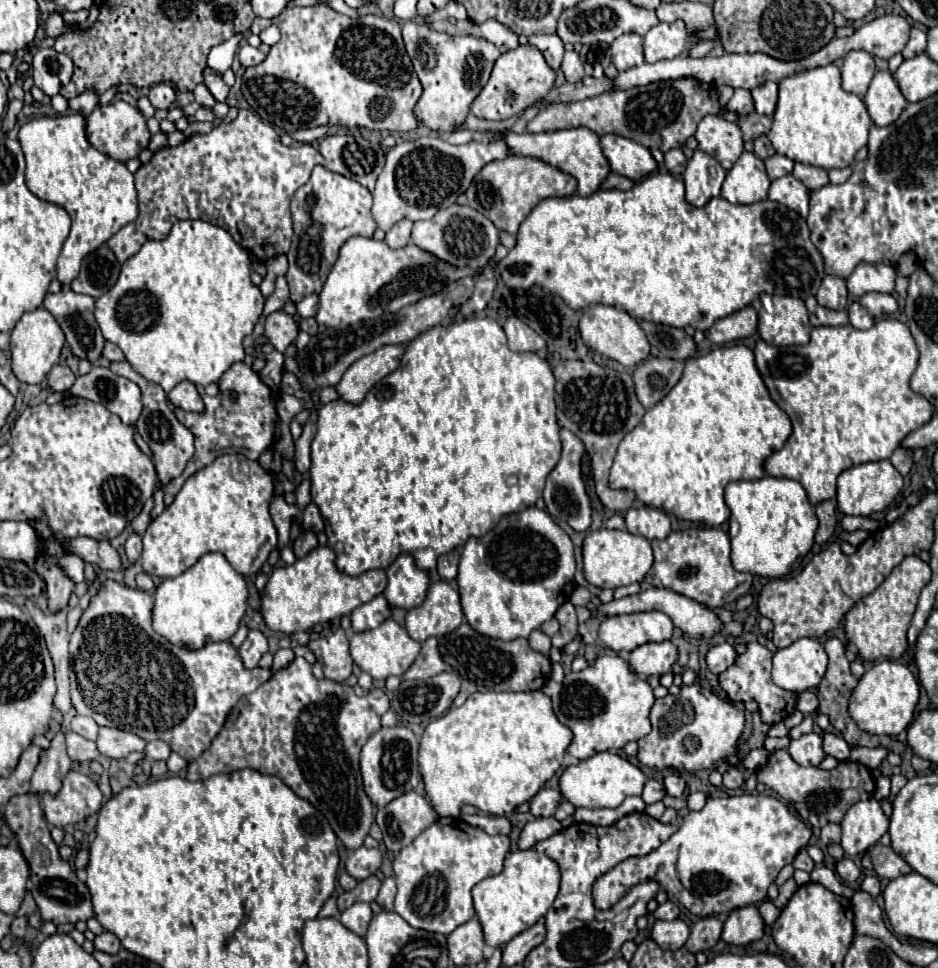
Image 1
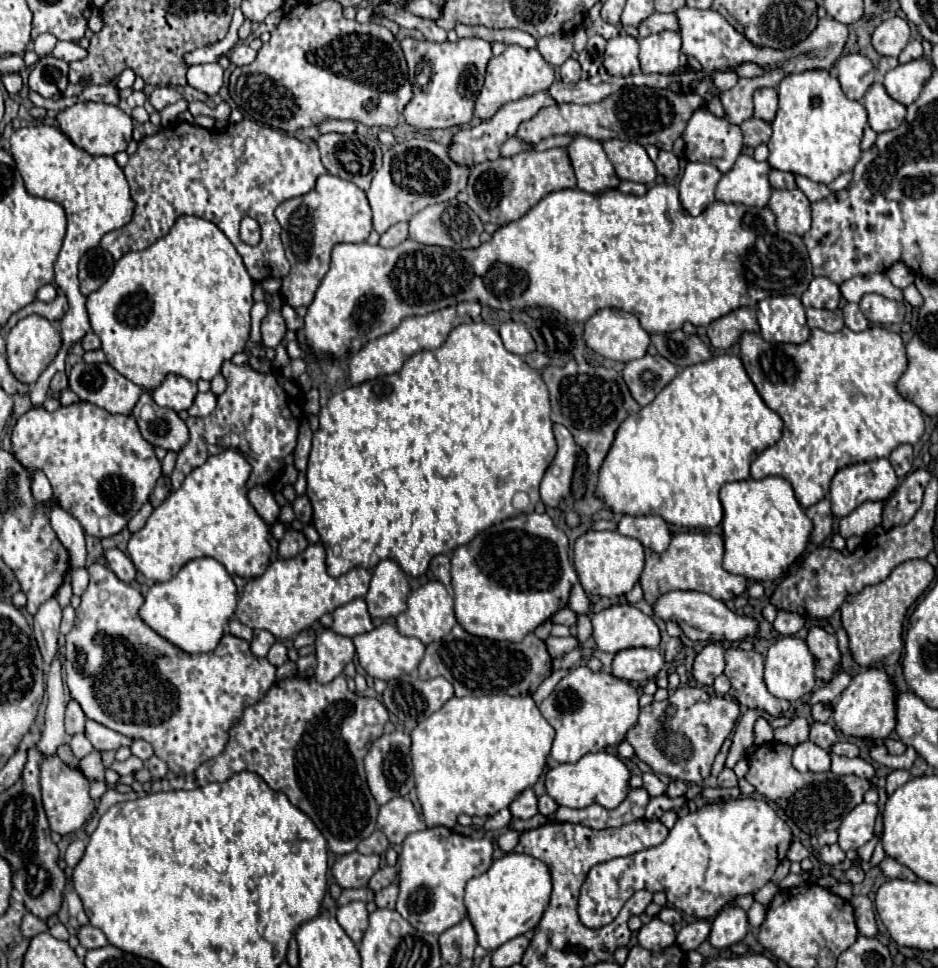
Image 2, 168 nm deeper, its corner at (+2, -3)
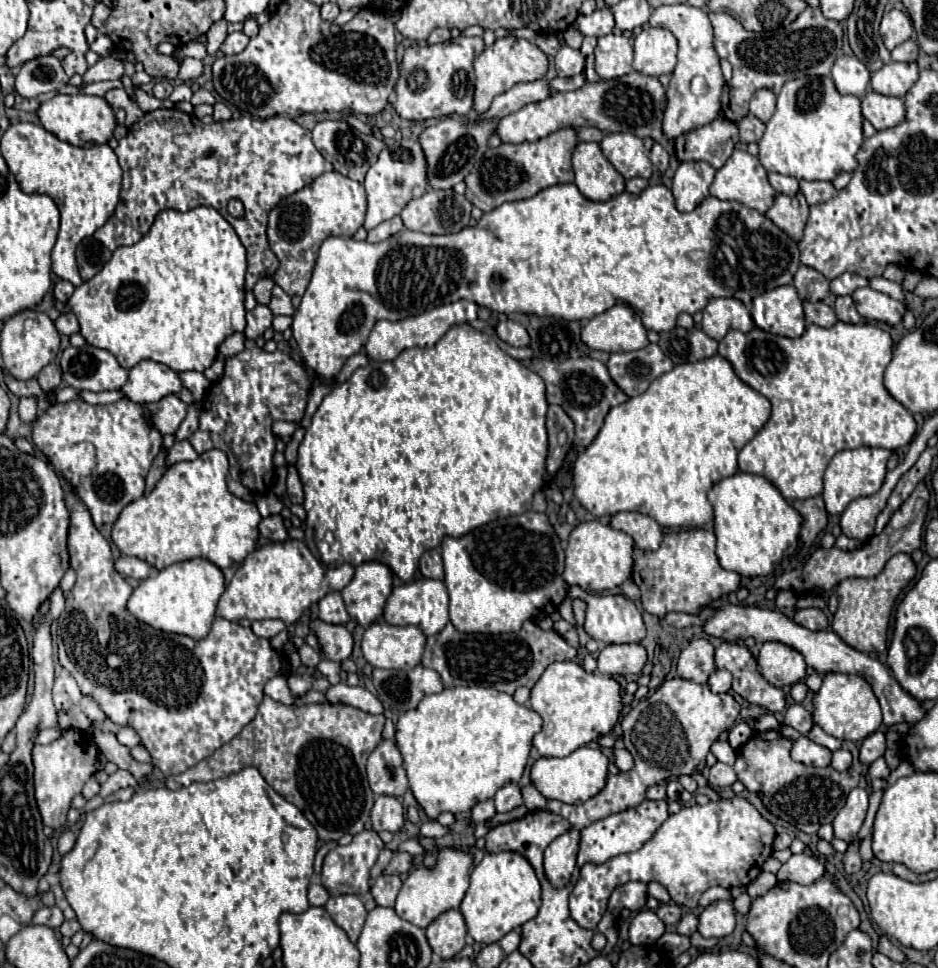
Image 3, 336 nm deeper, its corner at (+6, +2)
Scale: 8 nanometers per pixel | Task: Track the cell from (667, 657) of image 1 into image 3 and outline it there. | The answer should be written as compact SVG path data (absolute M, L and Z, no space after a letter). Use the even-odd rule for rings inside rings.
M639 643L607 645L597 657L597 671L603 675L639 675L647 663L647 651Z

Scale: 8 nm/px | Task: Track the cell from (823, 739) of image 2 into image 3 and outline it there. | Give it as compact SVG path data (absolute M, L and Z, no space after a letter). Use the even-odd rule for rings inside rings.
M793 703L785 709L785 717L783 717L785 725L791 725L793 729L797 729L801 735L807 735L809 729L813 727L813 715L811 711L807 711L803 705Z

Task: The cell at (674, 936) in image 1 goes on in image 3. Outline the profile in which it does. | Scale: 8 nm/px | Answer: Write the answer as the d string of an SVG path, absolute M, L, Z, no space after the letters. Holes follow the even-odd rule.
M651 909L639 911L629 925L629 941L633 945L653 945L665 933L665 923Z

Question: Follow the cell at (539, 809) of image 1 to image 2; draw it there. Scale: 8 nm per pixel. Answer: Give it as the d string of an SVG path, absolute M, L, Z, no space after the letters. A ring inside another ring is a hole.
M533 788L523 790L521 796L509 806L509 810L511 810L511 814L513 814L515 818L519 818L519 820L529 820L529 818L533 818L533 816L539 812L539 808L537 808L537 796L535 796Z

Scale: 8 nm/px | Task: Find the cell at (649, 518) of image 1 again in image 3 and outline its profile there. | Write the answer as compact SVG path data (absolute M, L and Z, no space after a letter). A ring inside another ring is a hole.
M617 513L611 517L609 523L613 529L619 529L633 537L635 547L643 551L657 551L661 545L661 527L653 517L641 515L641 513Z

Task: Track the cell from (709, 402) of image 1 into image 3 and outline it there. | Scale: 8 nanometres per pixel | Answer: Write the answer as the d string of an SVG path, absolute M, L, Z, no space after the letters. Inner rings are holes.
M715 355L709 357L705 361L699 363L687 363L687 365L677 365L673 367L673 371L657 377L649 389L643 395L631 397L629 401L613 407L613 411L609 411L609 415L605 417L605 423L601 427L601 431L597 433L597 439L593 439L593 443L577 457L575 465L573 465L573 487L575 487L575 499L595 517L601 515L615 515L619 511L639 511L643 515L649 515L653 519L657 519L657 523L666 529L693 529L703 527L705 523L709 523L713 519L713 507L707 501L707 491L721 479L731 477L737 473L737 453L741 451L741 447L745 443L749 443L749 439L753 439L753 435L765 425L765 421L771 415L771 403L757 393L755 389L751 389L749 385L745 385L733 371L733 367L729 365L727 359Z

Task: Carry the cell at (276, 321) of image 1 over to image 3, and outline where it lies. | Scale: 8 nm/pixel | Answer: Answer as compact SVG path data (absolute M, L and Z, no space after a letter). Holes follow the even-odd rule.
M257 305L253 311L247 311L247 327L243 331L243 335L247 339L257 339L265 333L265 329L271 327L273 321L273 313L267 305Z

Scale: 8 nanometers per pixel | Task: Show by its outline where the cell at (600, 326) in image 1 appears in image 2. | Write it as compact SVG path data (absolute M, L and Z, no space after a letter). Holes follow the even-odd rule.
M603 308L603 310L597 310L587 322L585 322L585 342L587 346L605 356L605 358L611 358L611 360L617 360L617 362L629 362L629 360L637 360L641 356L647 354L647 348L649 348L649 334L641 328L639 324L639 318L625 312L625 310L619 310L619 308Z

